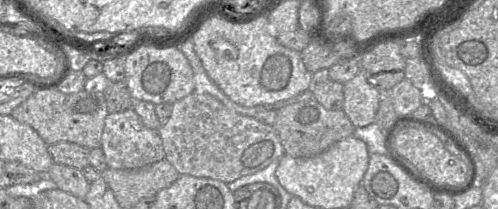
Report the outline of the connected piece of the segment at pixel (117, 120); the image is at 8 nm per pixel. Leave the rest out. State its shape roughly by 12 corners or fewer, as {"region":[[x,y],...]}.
{"region":[[132,108],[108,114],[100,148],[108,168],[165,158],[158,130]]}

